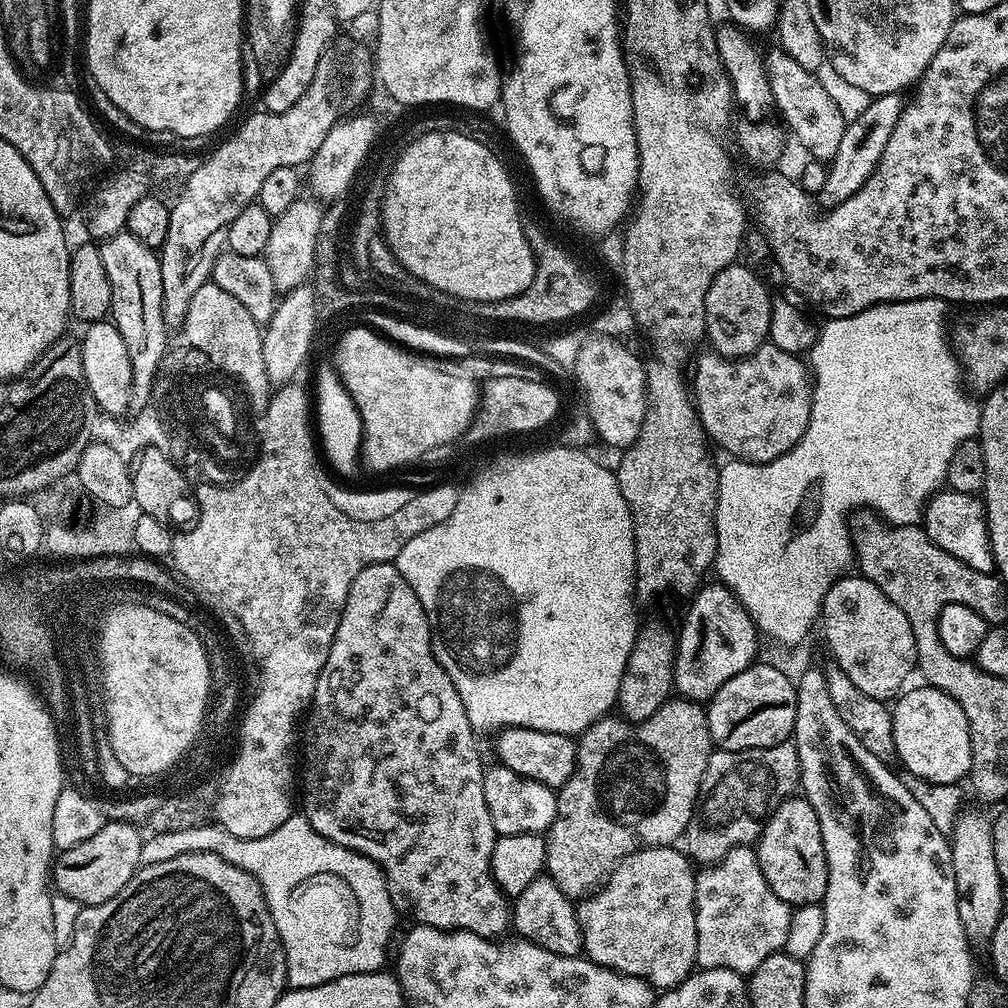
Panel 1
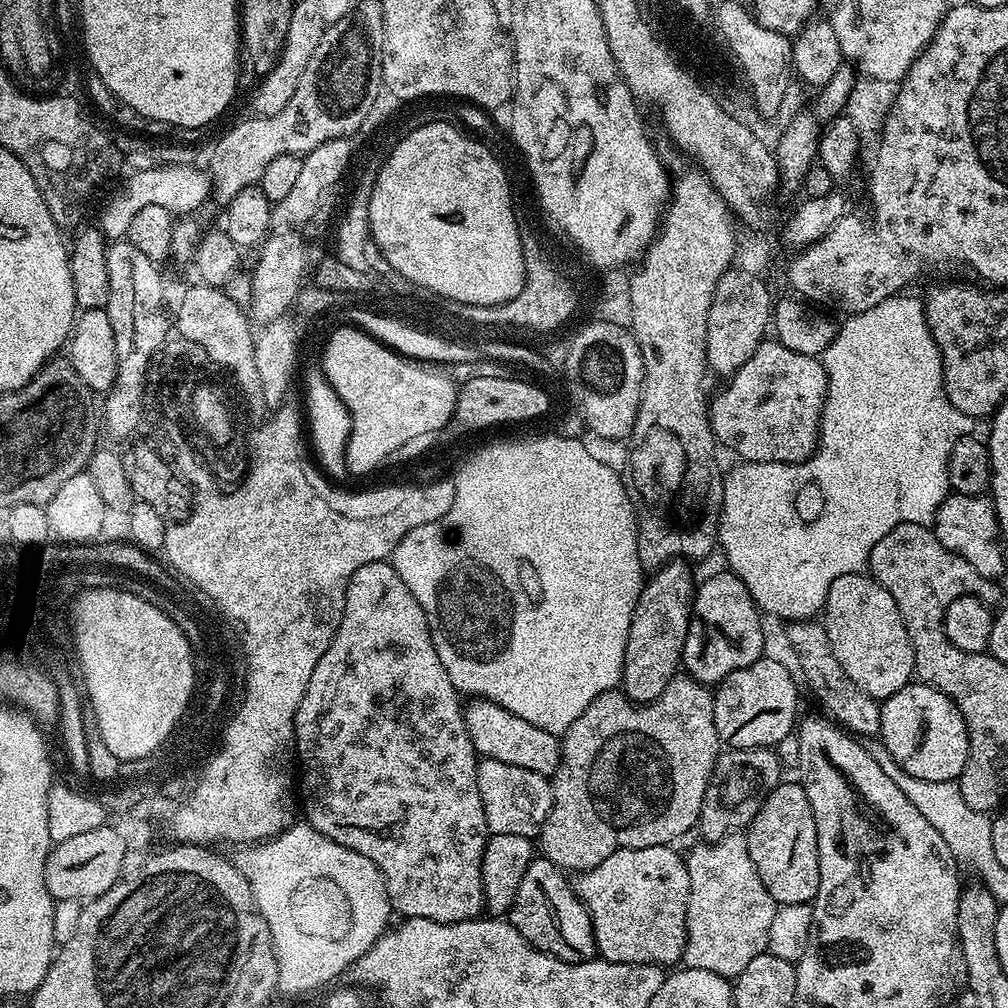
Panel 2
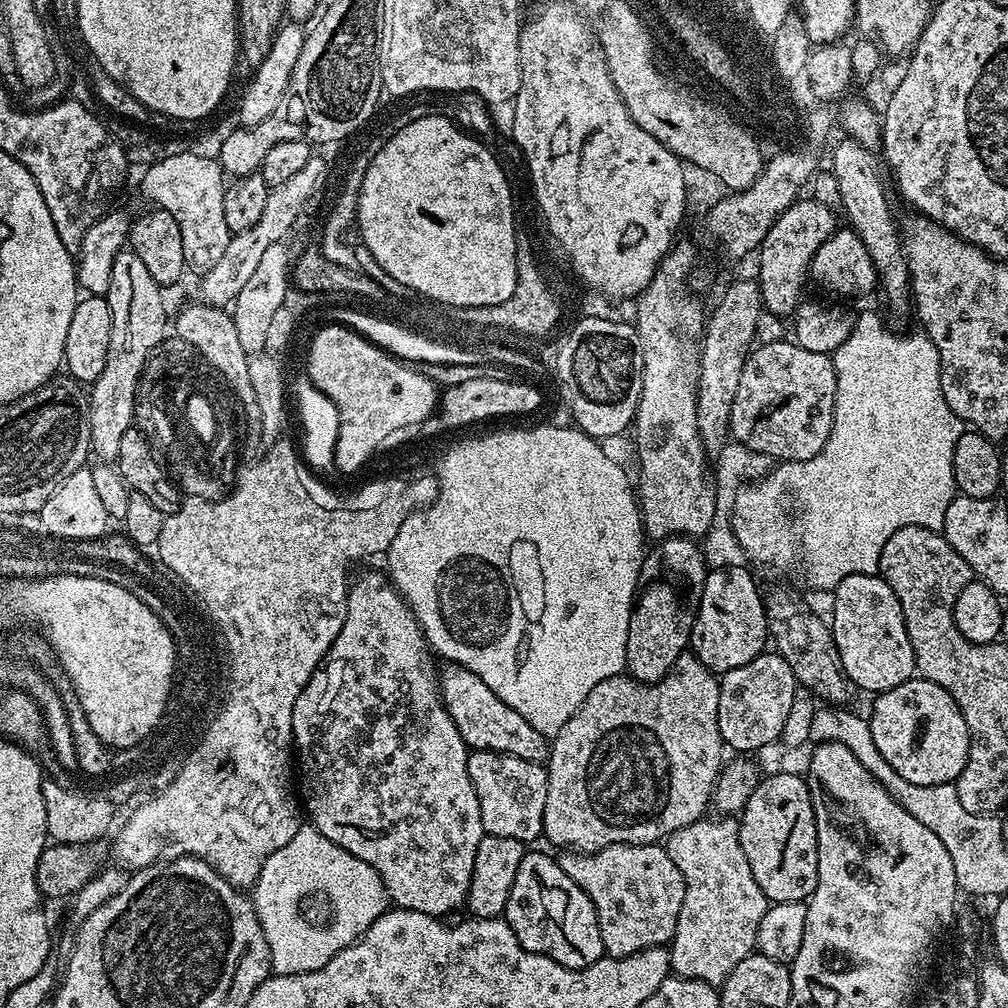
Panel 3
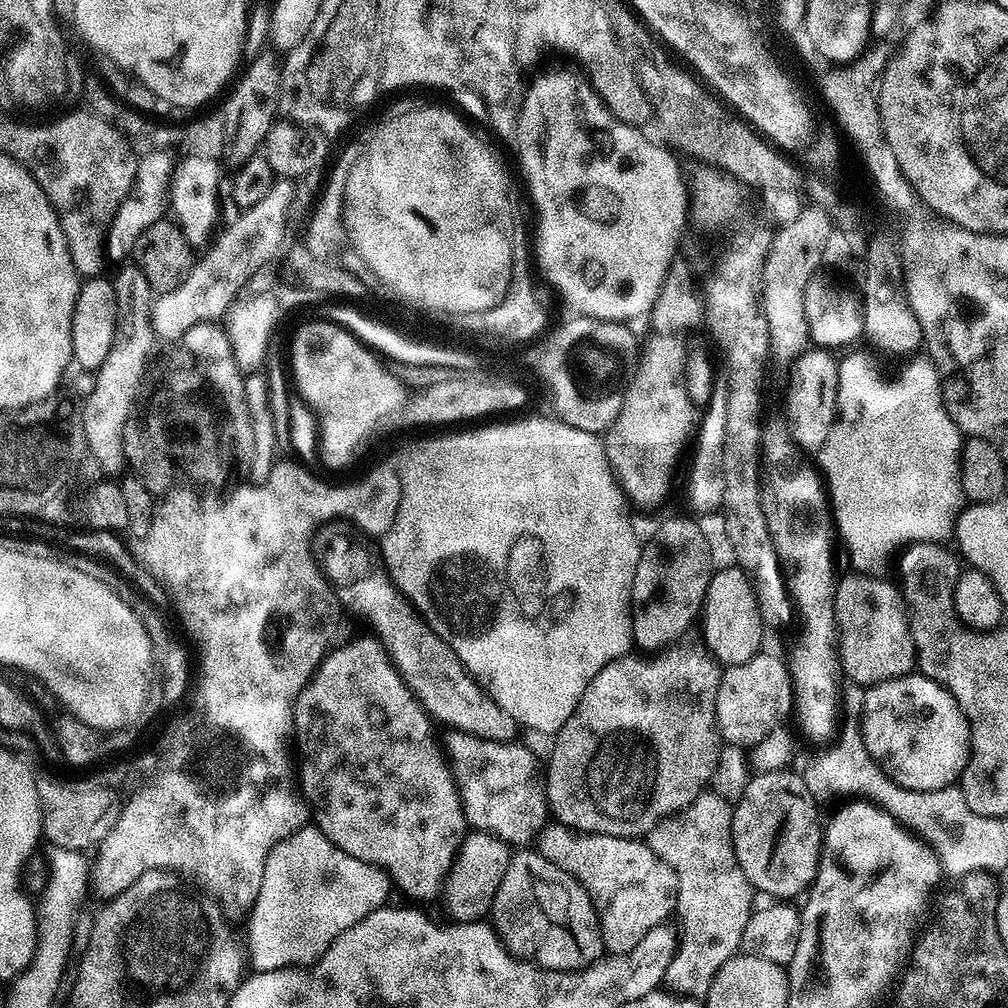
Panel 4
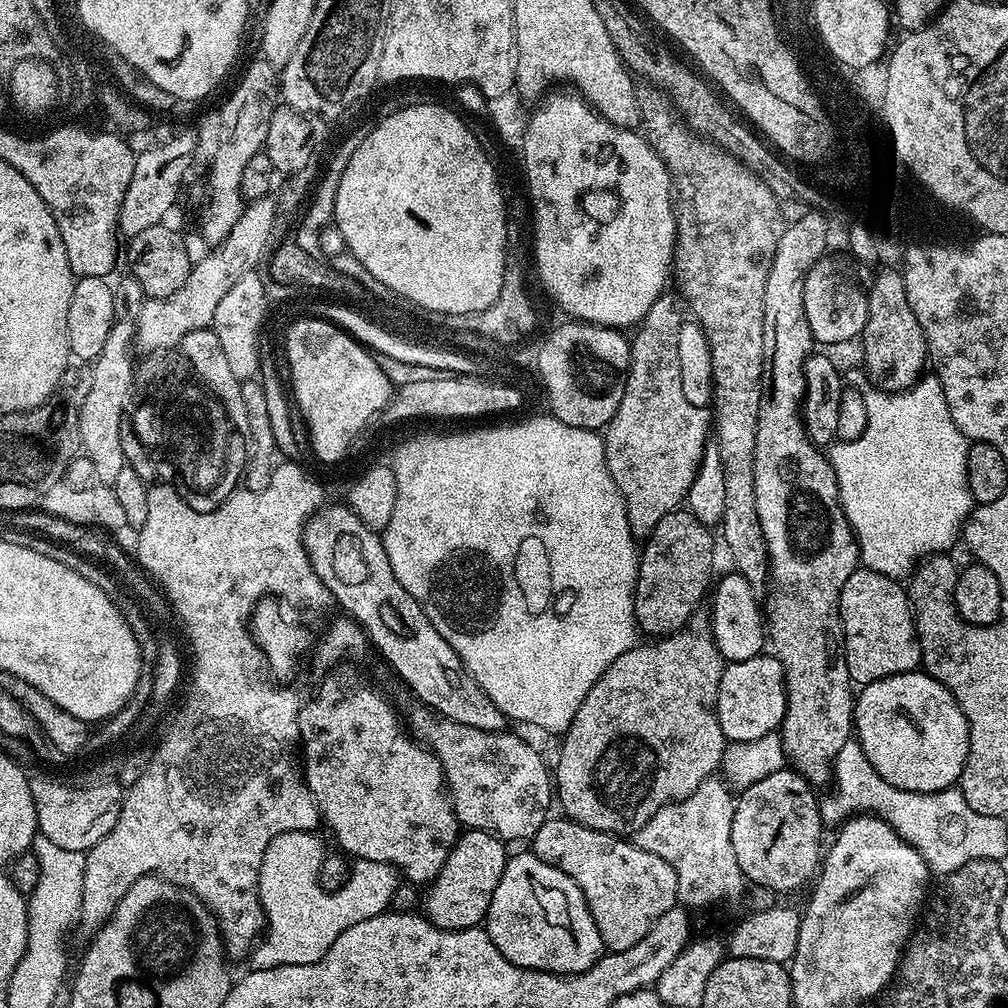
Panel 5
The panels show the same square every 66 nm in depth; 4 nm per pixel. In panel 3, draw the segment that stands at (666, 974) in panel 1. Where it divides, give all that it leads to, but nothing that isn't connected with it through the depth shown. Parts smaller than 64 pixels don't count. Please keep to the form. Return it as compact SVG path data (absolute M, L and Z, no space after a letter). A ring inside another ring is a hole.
M611 844L597 852L564 850L558 859L562 870L590 898L598 918L598 930L602 934L602 946L609 957L638 954L647 948L667 945L678 926L678 914L682 910L682 898L686 886L682 870L674 866L667 847L654 844Z

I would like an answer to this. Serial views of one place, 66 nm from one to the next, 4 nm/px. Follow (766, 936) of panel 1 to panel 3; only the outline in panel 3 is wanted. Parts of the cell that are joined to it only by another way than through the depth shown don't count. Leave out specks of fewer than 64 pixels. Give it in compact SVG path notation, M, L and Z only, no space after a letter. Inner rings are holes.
M701 818L690 826L682 826L682 830L666 841L670 858L674 858L674 866L682 870L686 886L682 910L678 914L678 926L670 941L670 968L683 980L701 980L719 986L724 983L730 970L742 962L742 958L753 955L758 938L758 922L762 922L770 901L762 894L762 886L754 882L750 862L746 862L746 854L742 854L739 823L732 818L708 819Z

